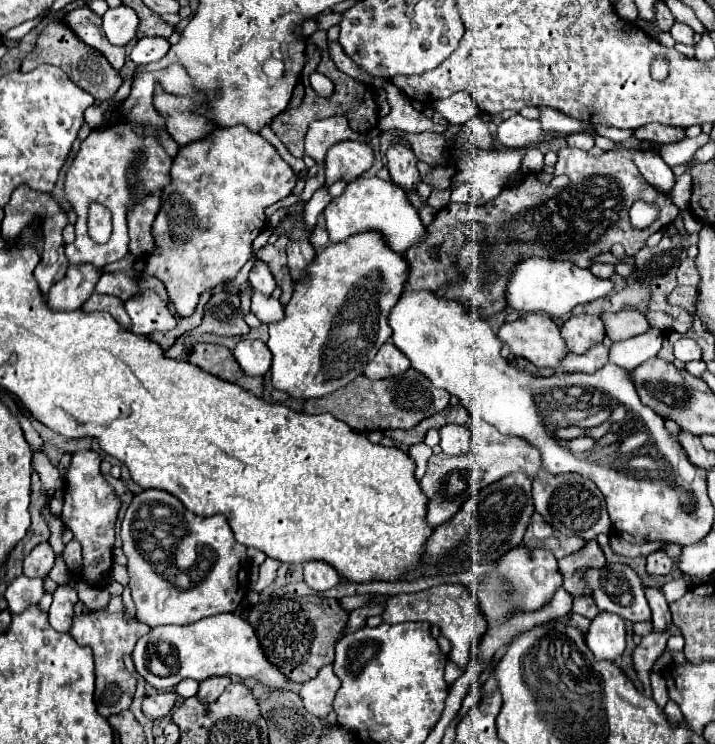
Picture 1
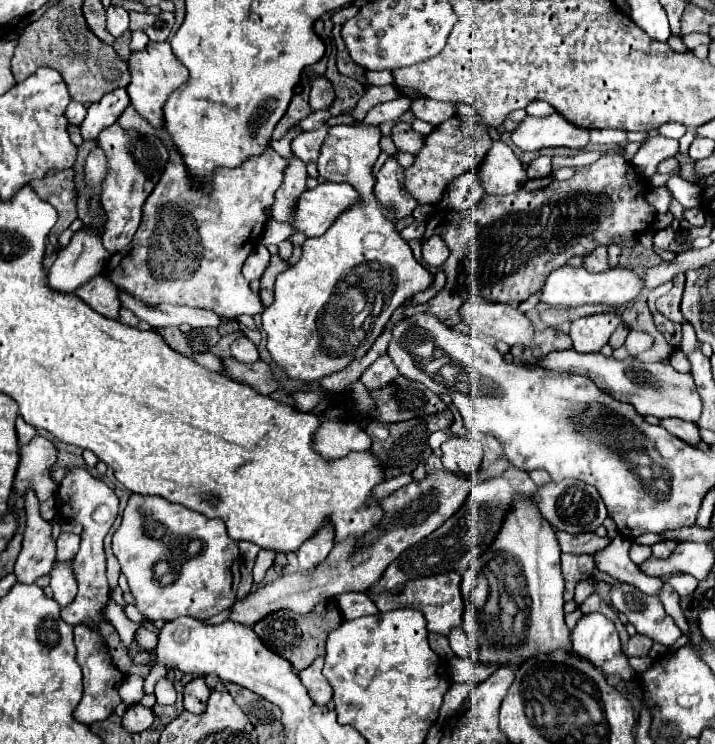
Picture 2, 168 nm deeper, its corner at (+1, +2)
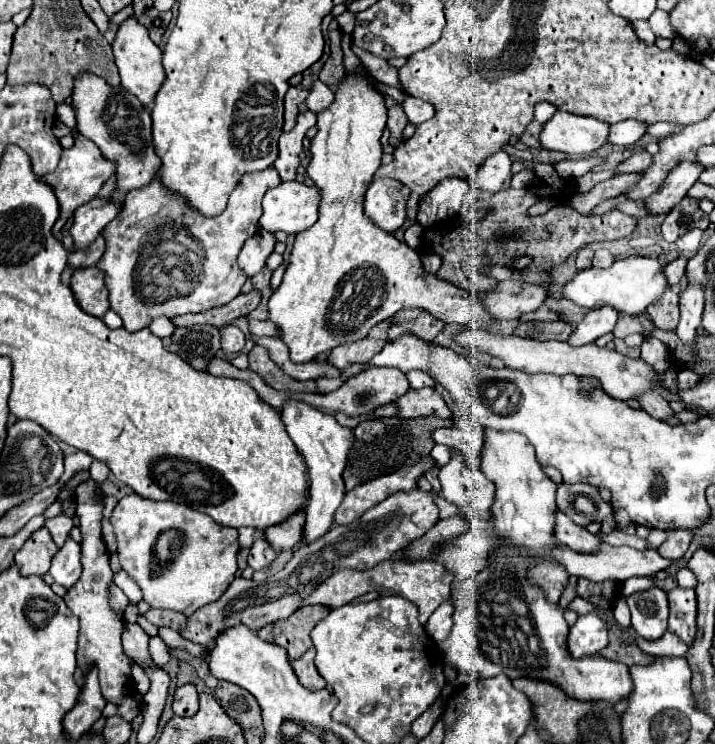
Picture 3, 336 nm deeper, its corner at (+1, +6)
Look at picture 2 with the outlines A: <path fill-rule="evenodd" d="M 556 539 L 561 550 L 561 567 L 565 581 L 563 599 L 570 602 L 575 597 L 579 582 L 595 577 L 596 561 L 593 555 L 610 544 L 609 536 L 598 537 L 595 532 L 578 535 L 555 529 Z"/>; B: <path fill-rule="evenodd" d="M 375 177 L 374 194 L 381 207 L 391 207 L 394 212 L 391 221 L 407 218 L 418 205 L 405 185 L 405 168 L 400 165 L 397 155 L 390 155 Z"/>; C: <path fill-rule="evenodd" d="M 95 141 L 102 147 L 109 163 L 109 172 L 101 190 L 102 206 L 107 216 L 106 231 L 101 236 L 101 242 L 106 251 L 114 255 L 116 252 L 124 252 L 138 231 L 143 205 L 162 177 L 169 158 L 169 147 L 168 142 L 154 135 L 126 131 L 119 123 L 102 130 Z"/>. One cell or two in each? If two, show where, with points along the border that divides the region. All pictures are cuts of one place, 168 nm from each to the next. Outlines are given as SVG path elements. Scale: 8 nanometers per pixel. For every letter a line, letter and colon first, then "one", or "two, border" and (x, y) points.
A: two, border (561, 553), (577, 554), (592, 555)
B: one
C: one

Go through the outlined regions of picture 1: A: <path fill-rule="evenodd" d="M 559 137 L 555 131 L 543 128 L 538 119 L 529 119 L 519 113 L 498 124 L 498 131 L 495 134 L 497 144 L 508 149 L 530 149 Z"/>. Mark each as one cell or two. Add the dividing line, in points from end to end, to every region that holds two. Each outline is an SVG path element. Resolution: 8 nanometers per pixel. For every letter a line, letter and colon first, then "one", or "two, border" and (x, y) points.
A: one

